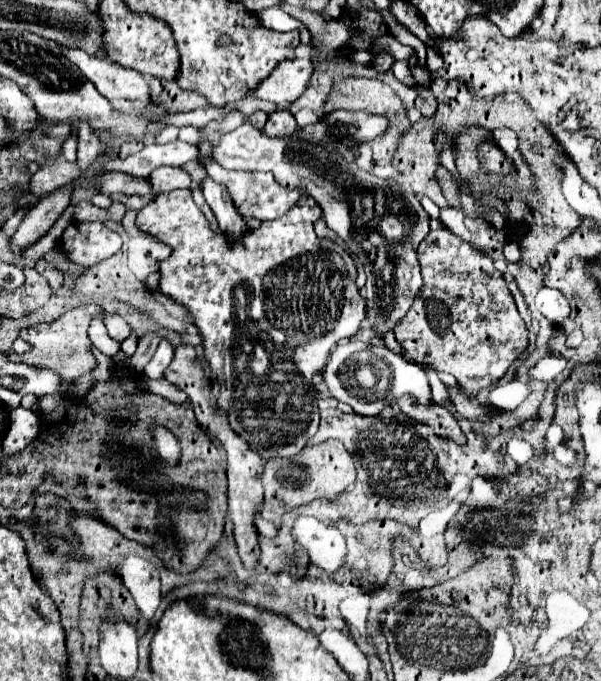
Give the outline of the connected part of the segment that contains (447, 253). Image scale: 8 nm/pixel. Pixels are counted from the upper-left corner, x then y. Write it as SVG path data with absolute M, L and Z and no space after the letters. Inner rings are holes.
M437 225L429 231L429 235L419 245L419 267L423 277L423 287L417 293L407 315L397 323L395 337L405 349L405 357L431 363L435 371L451 373L461 389L467 395L477 395L481 389L497 383L507 371L507 367L523 353L527 347L527 329L517 311L517 305L505 285L503 275L495 269L493 259L483 255L477 247L469 245L449 229Z

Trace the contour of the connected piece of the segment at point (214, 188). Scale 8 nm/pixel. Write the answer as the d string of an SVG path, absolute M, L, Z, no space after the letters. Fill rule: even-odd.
M207 175L201 183L201 189L203 189L203 195L205 195L207 203L211 205L217 221L219 221L221 231L225 231L227 237L239 239L247 231L247 225L241 219L241 215L237 213L231 195L225 193L225 185L221 185L217 181L213 183L213 179Z

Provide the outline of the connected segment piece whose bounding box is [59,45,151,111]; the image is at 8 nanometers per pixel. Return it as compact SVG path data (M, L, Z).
M59 45L61 53L73 63L79 67L79 71L97 87L97 91L109 99L109 103L115 107L115 109L133 109L133 111L141 111L147 103L149 103L149 83L147 83L147 77L133 71L133 69L127 69L127 67L121 67L119 63L113 63L109 61L107 57L95 57L95 55L89 55L85 53L83 49L71 49L71 47L65 47L65 45Z

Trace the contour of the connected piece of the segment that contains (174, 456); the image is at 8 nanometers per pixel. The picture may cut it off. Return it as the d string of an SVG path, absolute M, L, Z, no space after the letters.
M157 427L153 433L155 433L155 451L159 453L159 457L169 465L177 465L181 457L179 441L163 427Z

